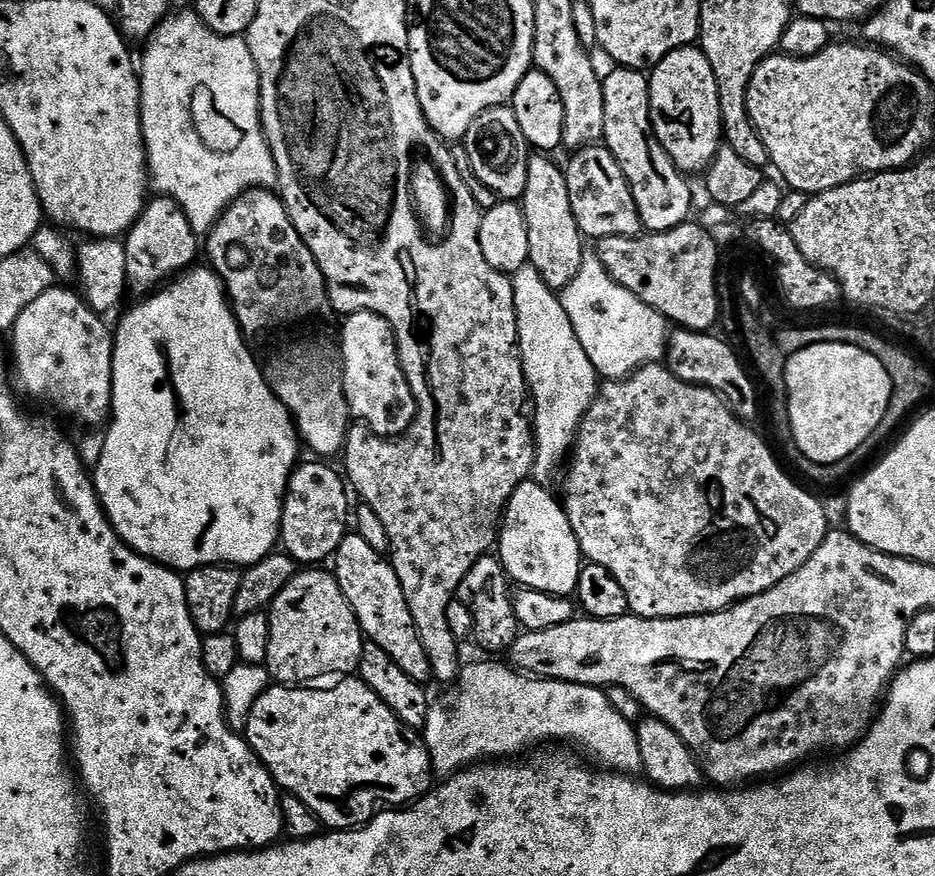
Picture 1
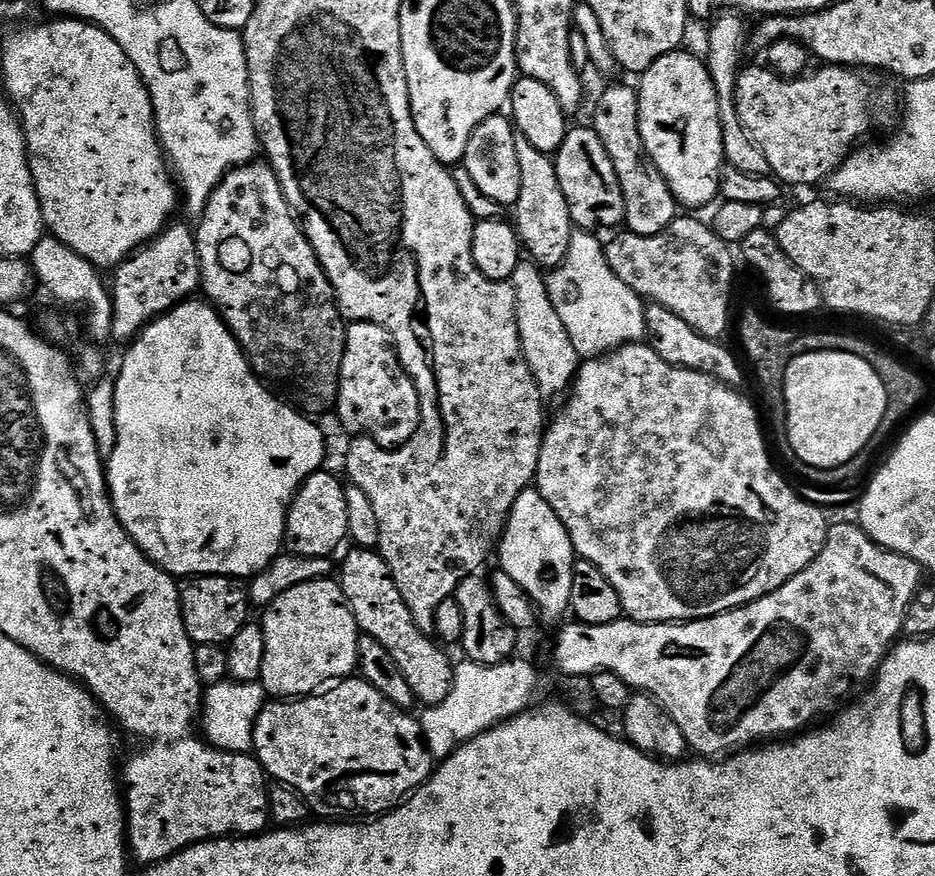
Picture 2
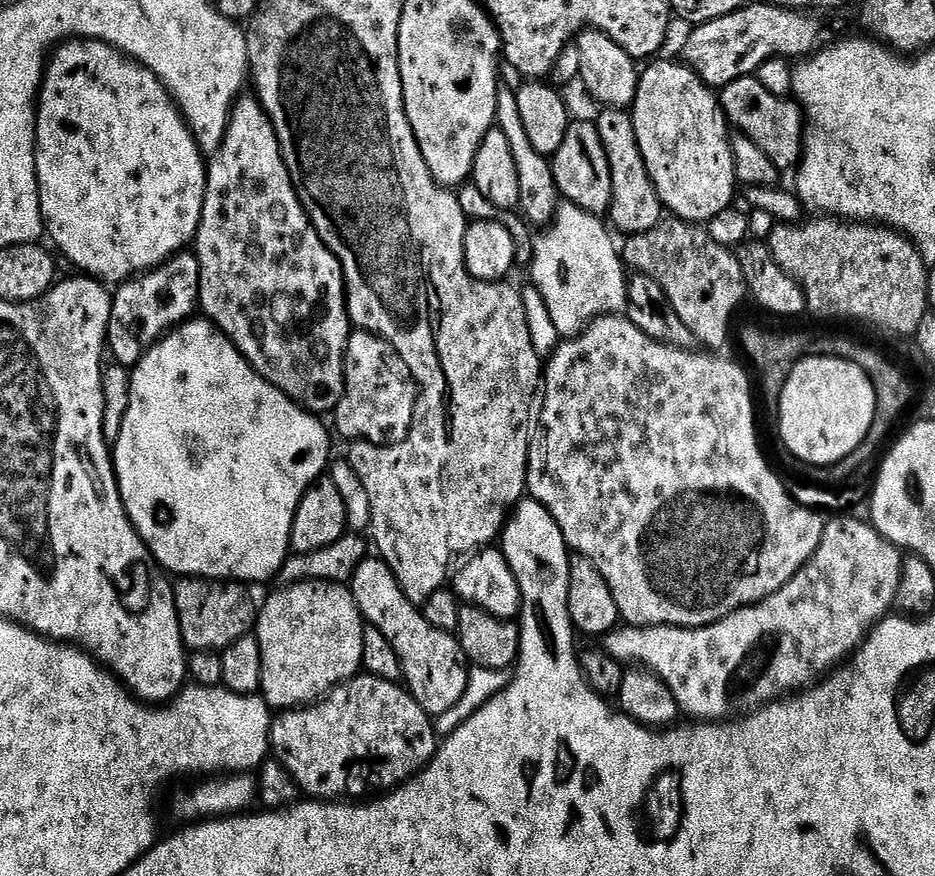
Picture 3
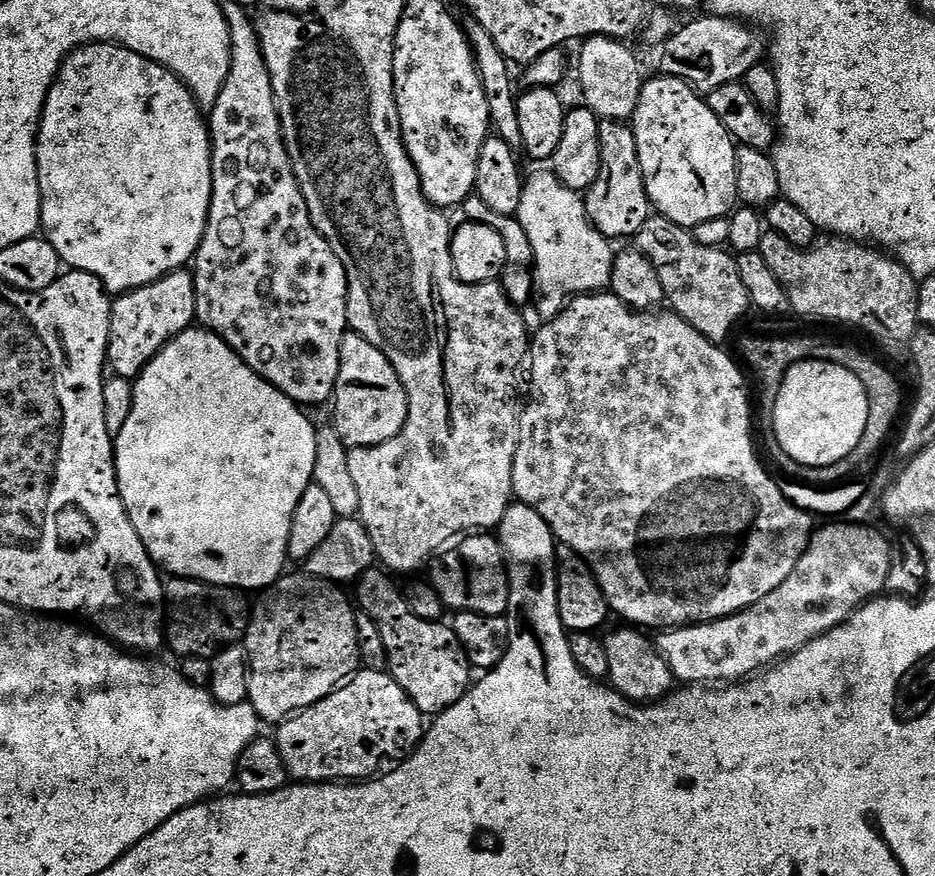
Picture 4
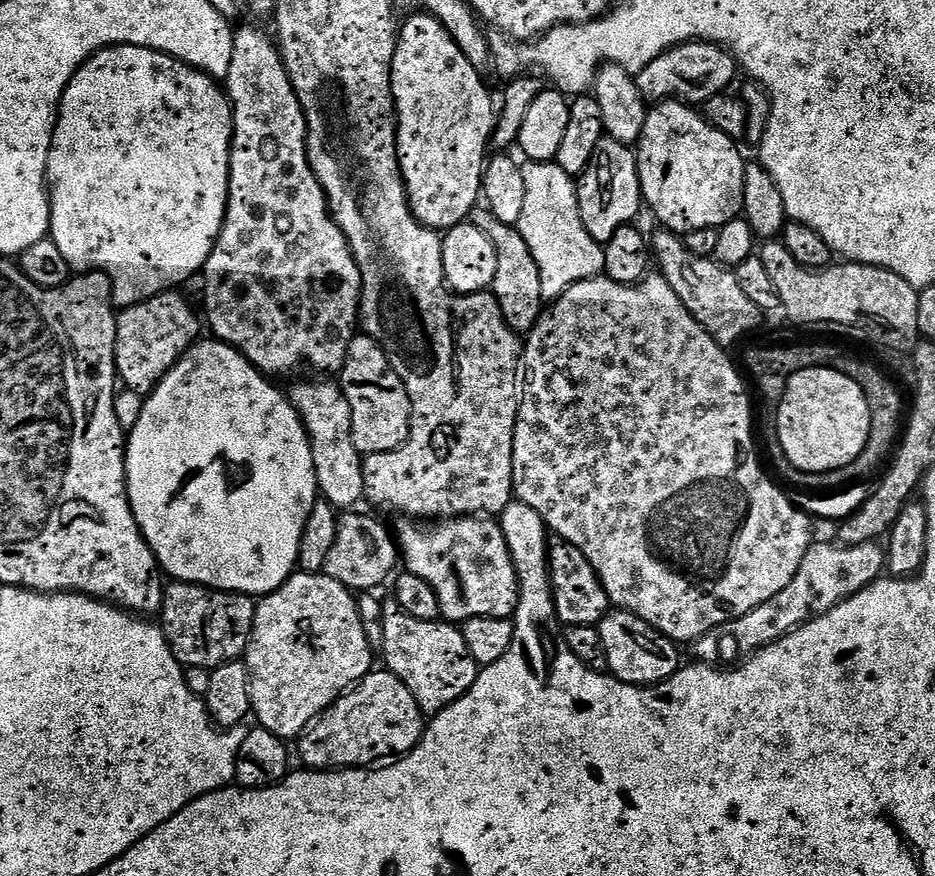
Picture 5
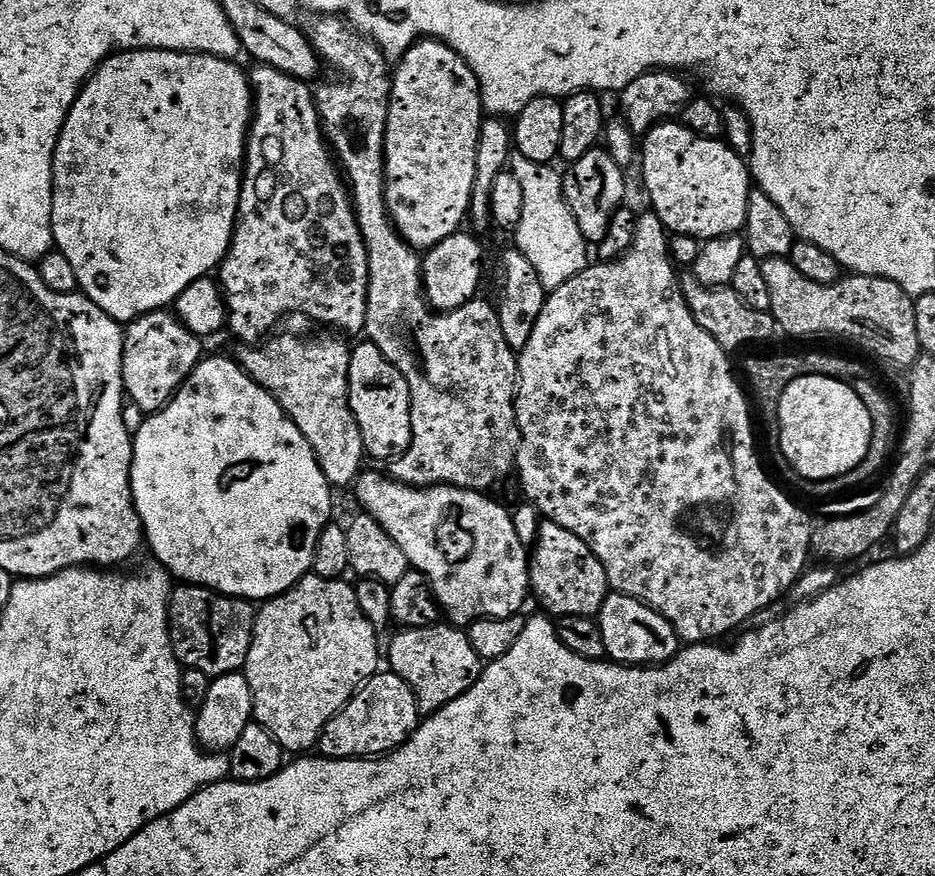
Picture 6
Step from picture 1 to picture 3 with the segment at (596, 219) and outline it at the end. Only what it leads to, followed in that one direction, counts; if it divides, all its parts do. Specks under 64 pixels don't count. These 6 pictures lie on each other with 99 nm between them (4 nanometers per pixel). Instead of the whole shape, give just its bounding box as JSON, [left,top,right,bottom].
[550,120,612,217]

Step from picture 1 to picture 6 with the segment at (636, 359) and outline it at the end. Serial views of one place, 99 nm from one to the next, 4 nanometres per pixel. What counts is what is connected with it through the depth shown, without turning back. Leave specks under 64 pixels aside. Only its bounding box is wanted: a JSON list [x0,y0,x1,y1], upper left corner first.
[510,154,590,290]

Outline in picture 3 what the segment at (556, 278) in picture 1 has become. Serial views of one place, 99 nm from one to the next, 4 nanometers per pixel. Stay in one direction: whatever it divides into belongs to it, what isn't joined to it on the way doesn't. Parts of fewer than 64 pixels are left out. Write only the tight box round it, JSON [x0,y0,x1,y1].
[495,86,558,226]

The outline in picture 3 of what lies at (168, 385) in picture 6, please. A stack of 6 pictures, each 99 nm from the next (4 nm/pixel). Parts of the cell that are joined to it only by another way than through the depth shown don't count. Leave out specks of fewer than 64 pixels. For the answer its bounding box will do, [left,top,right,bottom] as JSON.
[107,251,200,370]

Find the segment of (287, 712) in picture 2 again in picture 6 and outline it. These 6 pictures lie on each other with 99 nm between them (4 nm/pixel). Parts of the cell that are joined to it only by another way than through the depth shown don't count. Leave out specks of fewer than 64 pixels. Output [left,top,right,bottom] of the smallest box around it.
[318,670,421,760]

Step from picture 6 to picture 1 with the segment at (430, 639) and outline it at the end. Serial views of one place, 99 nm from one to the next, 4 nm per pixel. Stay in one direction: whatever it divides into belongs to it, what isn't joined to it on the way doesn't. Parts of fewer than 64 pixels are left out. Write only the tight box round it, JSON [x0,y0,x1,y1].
[334,534,432,681]

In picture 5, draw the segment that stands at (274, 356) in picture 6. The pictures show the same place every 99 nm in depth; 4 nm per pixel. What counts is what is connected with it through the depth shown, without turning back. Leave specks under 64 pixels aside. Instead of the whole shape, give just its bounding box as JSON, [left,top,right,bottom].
[290,378,365,510]

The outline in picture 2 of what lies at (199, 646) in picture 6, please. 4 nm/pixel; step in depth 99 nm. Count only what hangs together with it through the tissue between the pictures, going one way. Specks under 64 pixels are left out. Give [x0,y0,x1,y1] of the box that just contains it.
[180,576,249,646]

